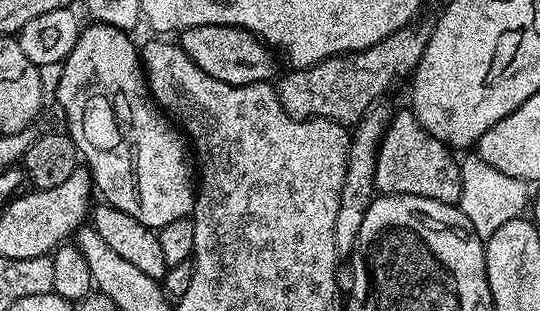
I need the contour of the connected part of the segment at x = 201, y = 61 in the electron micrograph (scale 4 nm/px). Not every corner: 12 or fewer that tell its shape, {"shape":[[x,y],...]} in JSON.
{"shape":[[203,25],[180,49],[222,83],[273,80],[277,58],[250,31]]}

